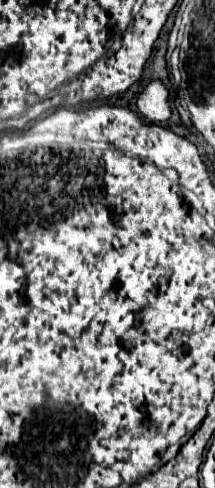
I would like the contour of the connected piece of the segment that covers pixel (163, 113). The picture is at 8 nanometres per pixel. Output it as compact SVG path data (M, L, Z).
M151 80L145 90L139 94L137 108L143 118L149 122L165 122L171 116L171 104L169 104L169 90L161 80Z

